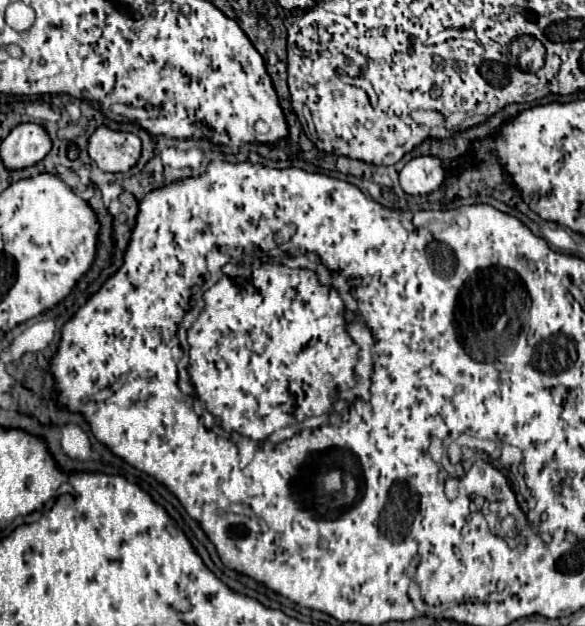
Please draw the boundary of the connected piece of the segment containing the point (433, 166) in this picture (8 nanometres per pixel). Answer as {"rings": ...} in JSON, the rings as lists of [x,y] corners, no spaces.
{"rings":[[[421,155],[411,159],[399,173],[399,181],[409,195],[429,195],[445,183],[449,171],[441,165],[443,161],[433,155]]]}

